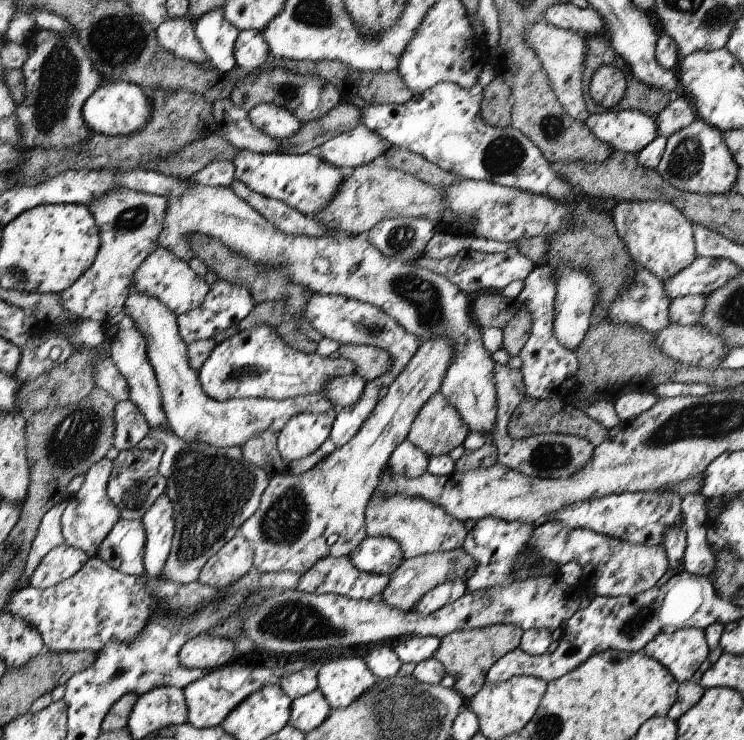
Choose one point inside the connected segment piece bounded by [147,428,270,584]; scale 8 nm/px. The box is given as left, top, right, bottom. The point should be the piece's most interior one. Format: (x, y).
(214, 490)

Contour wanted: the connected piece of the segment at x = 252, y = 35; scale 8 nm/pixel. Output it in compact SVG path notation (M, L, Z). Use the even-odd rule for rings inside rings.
M254 29L240 31L234 42L234 54L237 66L242 66L247 71L252 71L271 59L270 47L266 44L262 31Z

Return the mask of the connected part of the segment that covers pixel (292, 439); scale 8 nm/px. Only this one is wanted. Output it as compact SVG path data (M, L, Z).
M338 409L328 410L326 414L292 416L277 434L277 449L284 462L294 462L316 452L328 439Z

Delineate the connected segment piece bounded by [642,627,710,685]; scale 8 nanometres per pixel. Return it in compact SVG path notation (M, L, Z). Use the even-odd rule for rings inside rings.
M696 627L660 633L642 651L663 664L680 685L698 675L702 662L710 654L704 630Z

